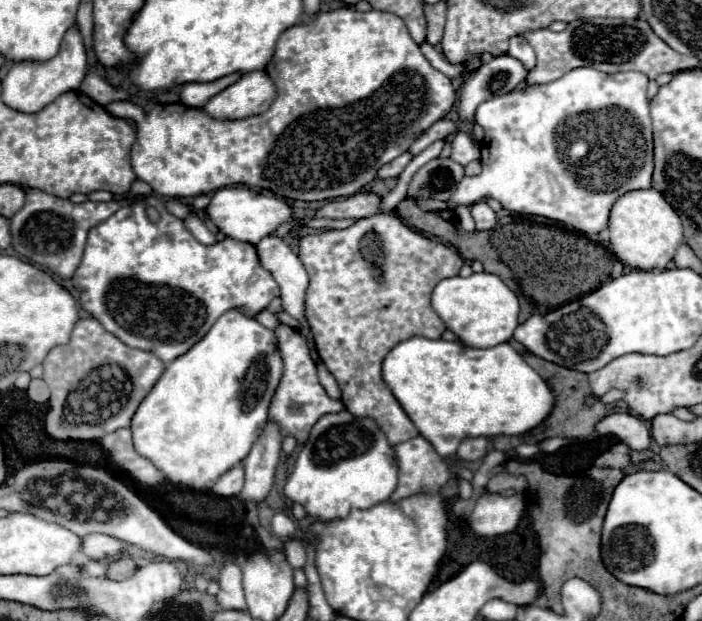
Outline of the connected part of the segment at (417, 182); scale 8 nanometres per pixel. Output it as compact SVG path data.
M433 159L423 165L411 179L407 199L439 199L447 201L463 179L463 165L451 159Z

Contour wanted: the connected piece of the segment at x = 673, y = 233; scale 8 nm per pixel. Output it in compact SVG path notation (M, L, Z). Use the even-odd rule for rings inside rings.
M637 189L621 195L609 215L609 241L613 253L631 269L665 269L683 243L683 225L673 207L655 189Z

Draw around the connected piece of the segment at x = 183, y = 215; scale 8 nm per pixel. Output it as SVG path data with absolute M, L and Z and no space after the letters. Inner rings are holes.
M169 201L167 203L167 209L175 215L175 217L179 217L179 219L187 219L189 217L189 213L191 213L191 209L187 207L187 205L183 205L183 203L179 203L179 201Z

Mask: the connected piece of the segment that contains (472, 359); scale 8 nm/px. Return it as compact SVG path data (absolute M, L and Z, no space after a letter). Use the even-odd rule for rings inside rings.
M411 337L387 353L383 361L383 379L419 433L443 459L453 459L459 443L465 437L525 435L543 423L547 415L551 415L551 403L555 403L555 395L551 393L545 379L535 369L531 369L523 355L517 353L509 343L501 343L489 349L473 349L443 339L433 341L425 337Z

